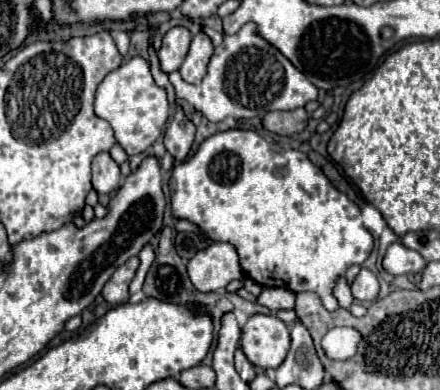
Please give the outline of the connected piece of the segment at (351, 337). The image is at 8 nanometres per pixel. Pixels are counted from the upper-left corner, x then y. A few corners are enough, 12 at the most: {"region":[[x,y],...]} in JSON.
{"region":[[333,328],[321,346],[331,360],[357,354],[361,332]]}

